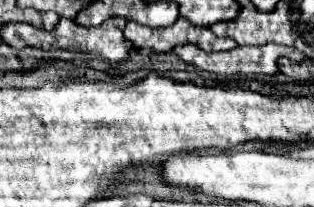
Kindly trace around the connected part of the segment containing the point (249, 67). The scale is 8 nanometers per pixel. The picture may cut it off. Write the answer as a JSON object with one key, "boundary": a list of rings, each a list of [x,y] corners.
{"boundary":[[[197,45],[175,47],[175,53],[185,61],[203,71],[213,71],[217,75],[237,75],[237,73],[279,73],[277,55],[271,45],[263,47],[237,47],[233,51],[205,53]]]}

